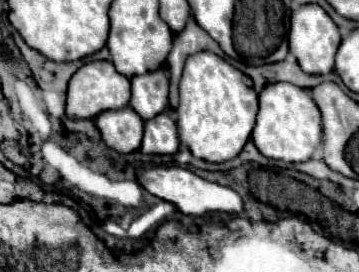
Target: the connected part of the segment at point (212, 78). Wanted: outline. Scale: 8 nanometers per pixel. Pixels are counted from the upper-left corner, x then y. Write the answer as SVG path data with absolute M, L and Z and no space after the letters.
M208 51L188 57L180 79L176 125L180 141L192 151L194 157L210 163L224 163L234 159L250 139L256 113L258 93L254 91L252 79L248 75Z

